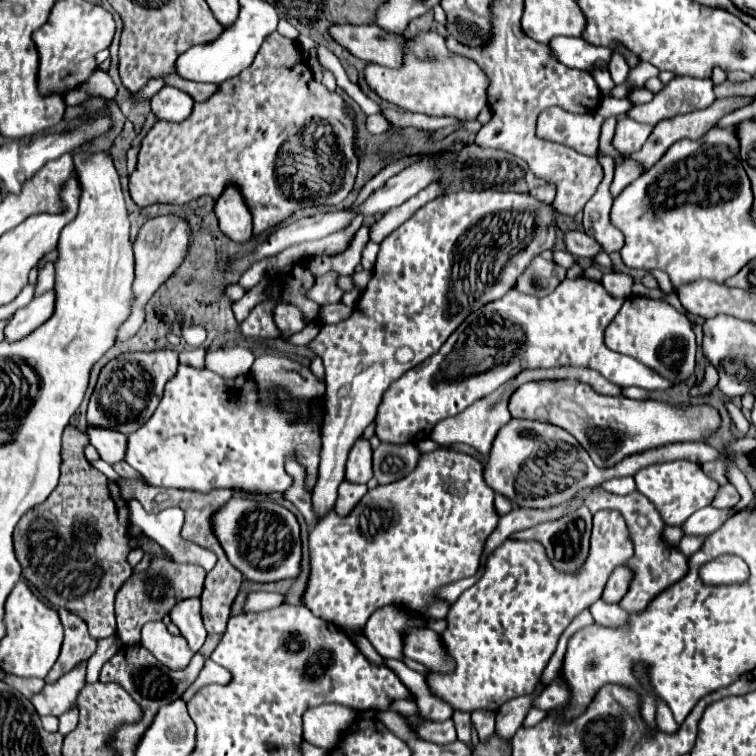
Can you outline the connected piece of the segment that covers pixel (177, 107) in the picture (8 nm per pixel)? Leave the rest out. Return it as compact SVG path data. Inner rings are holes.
M164 86L154 98L152 98L152 112L158 120L168 122L182 122L192 112L194 100L172 86Z

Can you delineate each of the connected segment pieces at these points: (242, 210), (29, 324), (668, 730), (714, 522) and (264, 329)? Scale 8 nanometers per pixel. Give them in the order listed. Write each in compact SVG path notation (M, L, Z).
M226 188L226 192L216 200L216 216L220 230L230 240L238 244L252 240L252 216L248 214L248 208L236 188Z
M48 290L42 296L34 298L28 306L20 308L12 316L12 320L8 322L6 340L8 342L20 340L20 338L24 338L24 334L28 334L28 332L36 330L38 326L42 326L52 316L54 302L56 302L56 292L54 290Z
M660 702L660 712L658 712L658 726L664 734L676 734L678 732L678 724L672 718L672 712L668 712L668 706L664 702Z
M706 506L698 512L694 512L686 522L684 522L684 532L686 534L698 534L698 536L708 536L715 532L733 514L725 513L725 510Z
M266 300L262 304L258 304L250 316L240 324L240 330L246 338L264 338L264 340L272 340L278 338L278 328L274 326L272 320L272 308L278 304L278 300Z

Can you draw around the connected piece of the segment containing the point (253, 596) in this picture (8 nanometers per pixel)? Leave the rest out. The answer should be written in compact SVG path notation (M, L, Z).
M250 592L246 596L246 602L244 602L244 612L274 608L274 606L280 606L282 600L284 600L282 594L274 594L274 592Z

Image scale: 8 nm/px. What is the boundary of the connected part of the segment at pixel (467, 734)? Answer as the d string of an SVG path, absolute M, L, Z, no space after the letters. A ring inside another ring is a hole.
M454 711L452 720L455 724L457 738L466 743L471 750L473 750L473 745L471 742L471 731L473 727L471 715L467 712Z

